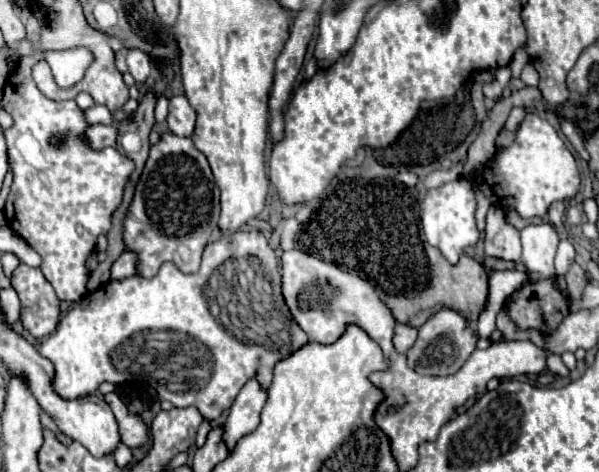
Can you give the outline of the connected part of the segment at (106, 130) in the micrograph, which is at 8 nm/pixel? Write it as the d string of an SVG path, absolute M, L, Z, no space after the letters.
M88 125L82 133L82 139L90 145L92 151L100 151L116 143L116 127L114 125Z

